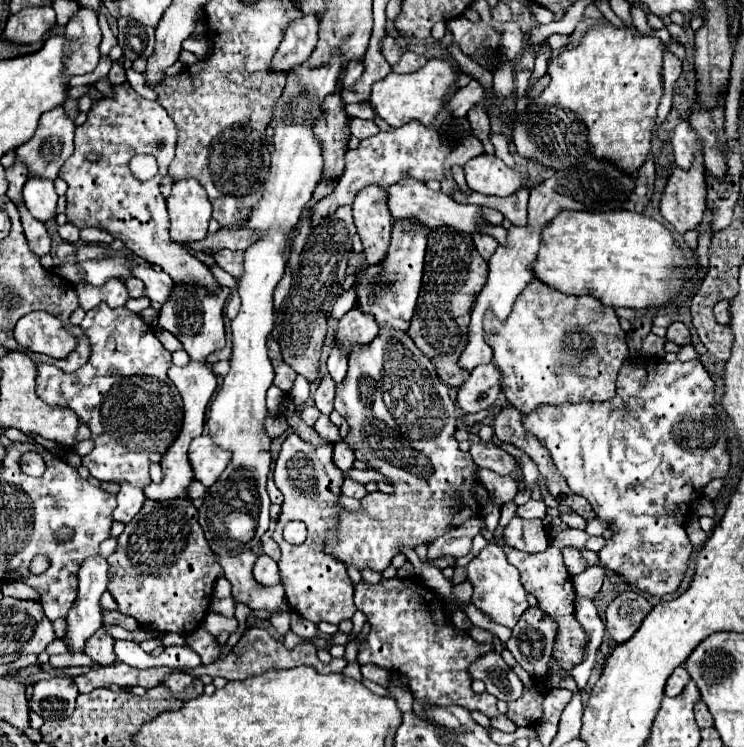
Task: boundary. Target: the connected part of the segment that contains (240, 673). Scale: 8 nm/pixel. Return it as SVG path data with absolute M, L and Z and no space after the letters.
M251 628L251 630L247 630L247 632L241 636L241 640L233 646L233 650L231 650L225 658L213 662L213 664L209 664L209 666L203 666L203 664L201 664L199 668L189 670L189 674L195 674L195 676L209 674L209 676L223 676L223 678L227 678L227 680L245 680L245 678L249 678L249 676L261 676L261 674L265 674L265 672L269 672L269 670L295 668L295 666L301 666L301 664L313 666L313 668L315 668L317 672L321 672L321 674L329 674L329 672L343 672L343 668L347 666L347 660L345 660L345 658L331 658L329 664L323 664L323 662L319 660L319 656L317 656L317 648L315 648L315 644L313 644L311 640L301 642L301 644L297 644L295 648L289 650L281 640L275 640L267 630L263 630L263 628Z

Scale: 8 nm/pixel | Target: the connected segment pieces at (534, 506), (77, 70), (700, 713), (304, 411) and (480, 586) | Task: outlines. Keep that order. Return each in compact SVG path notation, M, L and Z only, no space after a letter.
M529 500L527 504L519 506L517 516L521 516L521 518L545 518L547 516L547 504L543 500Z
M79 8L67 22L65 34L71 40L77 40L77 48L69 52L69 60L65 60L65 66L69 72L69 78L75 74L87 74L93 72L99 62L99 42L101 42L101 30L97 24L97 14L91 8Z
M697 700L695 702L695 720L697 720L697 726L699 728L707 728L713 724L713 718L709 716L709 710L705 708L705 702L703 700Z
M303 404L303 406L301 406L301 410L297 410L297 414L301 414L303 422L305 422L305 424L309 424L309 426L313 426L313 424L315 424L315 420L319 418L319 410L317 410L313 404Z
M497 544L485 546L481 550L479 558L471 560L467 564L467 580L473 584L473 604L485 616L489 616L493 622L497 622L501 626L513 628L517 624L517 620L521 618L521 614L529 608L527 598L525 598L525 588L519 580L519 572L507 560L503 548L497 546Z

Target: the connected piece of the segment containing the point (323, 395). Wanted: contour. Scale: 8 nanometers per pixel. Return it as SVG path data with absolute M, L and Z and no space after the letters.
M325 374L325 376L321 378L319 388L317 388L315 394L313 394L313 402L315 402L315 406L317 406L323 414L329 416L329 414L333 412L333 398L335 398L335 384L333 384L331 376Z

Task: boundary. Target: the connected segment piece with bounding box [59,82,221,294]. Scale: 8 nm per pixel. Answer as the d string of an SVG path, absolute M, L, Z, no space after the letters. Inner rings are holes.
M127 82L121 86L113 86L115 98L103 98L93 102L93 108L87 114L87 122L83 126L77 126L75 130L75 152L67 158L67 162L63 164L59 178L63 178L67 182L67 220L71 224L75 224L77 228L85 228L85 226L101 226L105 230L111 232L111 236L123 240L123 244L135 252L137 256L145 256L149 260L149 264L157 264L161 266L177 284L191 284L195 288L205 288L209 294L219 294L221 286L217 284L217 280L213 278L213 274L209 272L209 268L199 262L193 254L189 254L183 246L179 246L177 242L173 242L169 238L169 216L167 216L167 206L165 206L165 198L159 192L159 182L163 180L163 176L167 174L167 166L175 156L175 142L177 142L177 130L175 124L171 120L171 116L167 114L167 110L159 104L159 102L149 102L145 98L141 98ZM89 154L97 154L99 160L91 162L87 156ZM135 154L151 154L155 156L157 164L159 164L159 172L155 178L141 182L137 180L131 170L129 170L129 160Z

